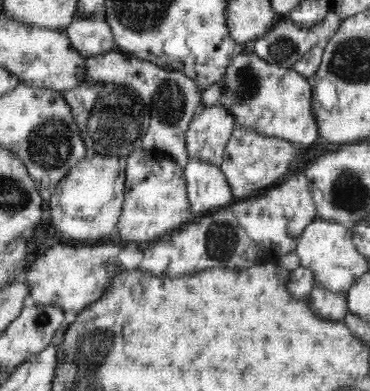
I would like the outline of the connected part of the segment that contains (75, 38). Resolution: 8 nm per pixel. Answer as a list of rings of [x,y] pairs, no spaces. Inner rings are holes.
[[[75,16],[65,29],[70,45],[84,58],[116,50],[112,30],[105,18]]]

